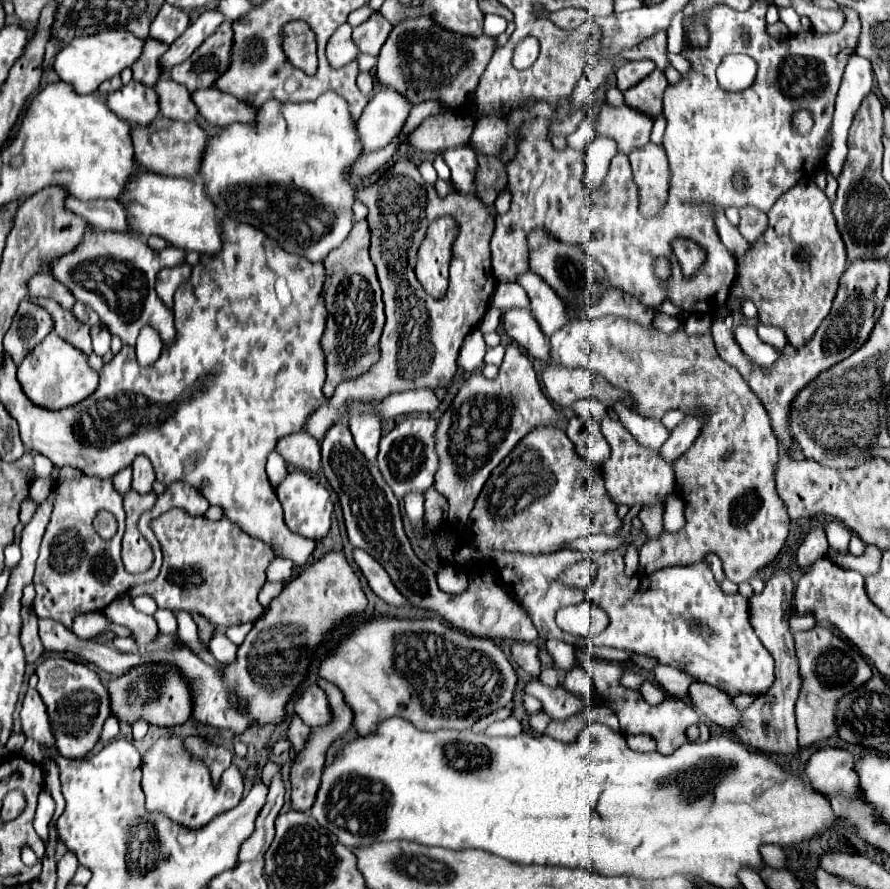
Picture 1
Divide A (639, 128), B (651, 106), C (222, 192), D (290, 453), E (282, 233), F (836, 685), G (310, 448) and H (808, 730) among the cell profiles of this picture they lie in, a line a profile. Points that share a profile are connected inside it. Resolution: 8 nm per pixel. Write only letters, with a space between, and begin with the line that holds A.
A
B
C E
D G
F H

